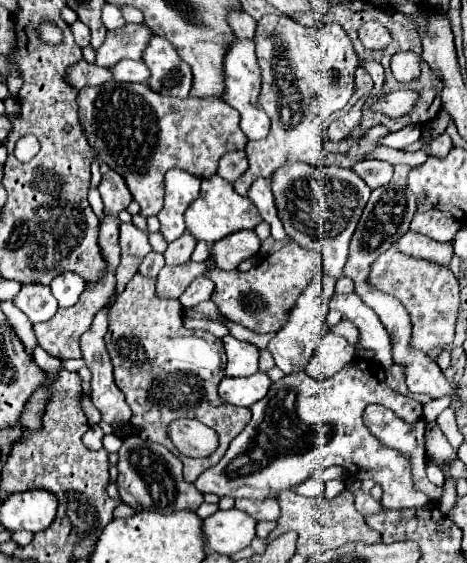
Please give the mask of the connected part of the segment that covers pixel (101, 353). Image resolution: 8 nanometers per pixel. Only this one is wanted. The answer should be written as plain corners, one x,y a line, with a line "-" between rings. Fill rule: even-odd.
110,297
110,301
96,313
96,317
92,321
92,327
80,339
80,347
82,347
84,361
88,363
88,369
92,371
92,381
90,381
90,385
92,385
92,403
102,413
102,421
106,421
110,425
116,425
116,423
128,423
130,417
132,417
132,409
124,401
124,393
114,383
114,367
112,367
112,361
110,361
106,345
104,345
104,335
108,331
108,309
112,307
112,303
114,303
114,297

